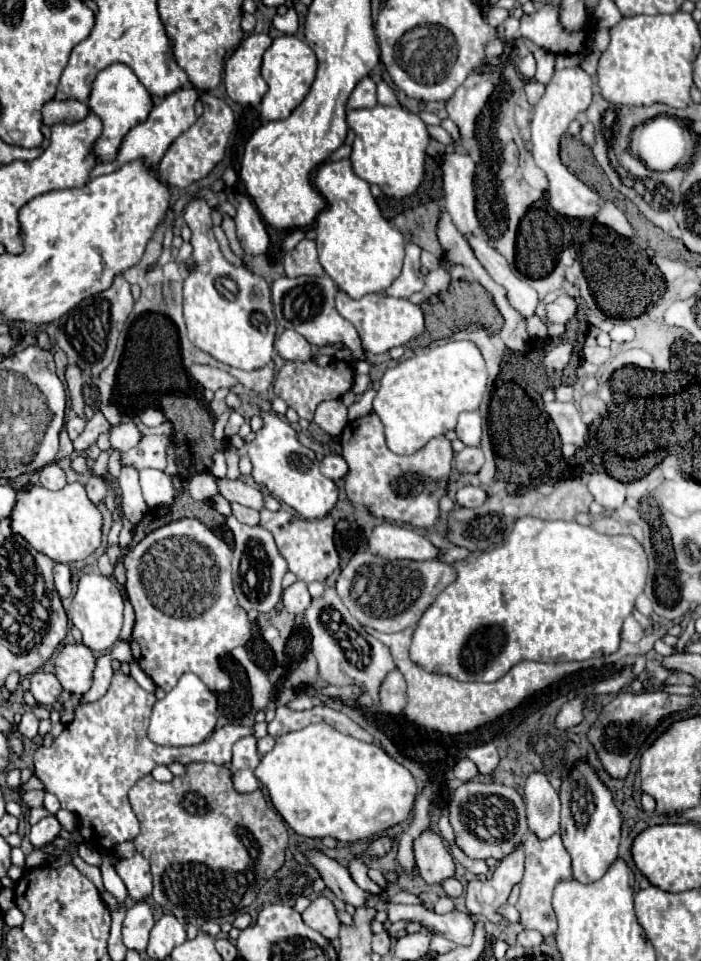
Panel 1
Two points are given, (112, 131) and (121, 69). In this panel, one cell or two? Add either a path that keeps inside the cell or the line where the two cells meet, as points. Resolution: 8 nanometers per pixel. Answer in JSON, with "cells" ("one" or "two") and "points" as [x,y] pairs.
{"cells":"one","points":[[113,131],[115,122],[123,116],[127,103]]}

